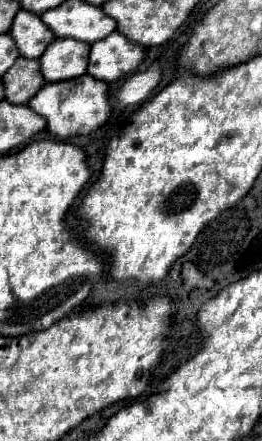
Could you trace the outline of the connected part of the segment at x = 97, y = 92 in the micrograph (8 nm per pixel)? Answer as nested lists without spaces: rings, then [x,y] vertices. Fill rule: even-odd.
[[[87,74],[65,80],[65,82],[55,82],[55,84],[45,84],[29,102],[27,106],[43,116],[47,120],[47,132],[51,136],[57,136],[57,140],[79,136],[79,134],[91,134],[97,130],[101,124],[107,122],[111,116],[111,106],[107,102],[107,84],[97,82],[89,78]]]

